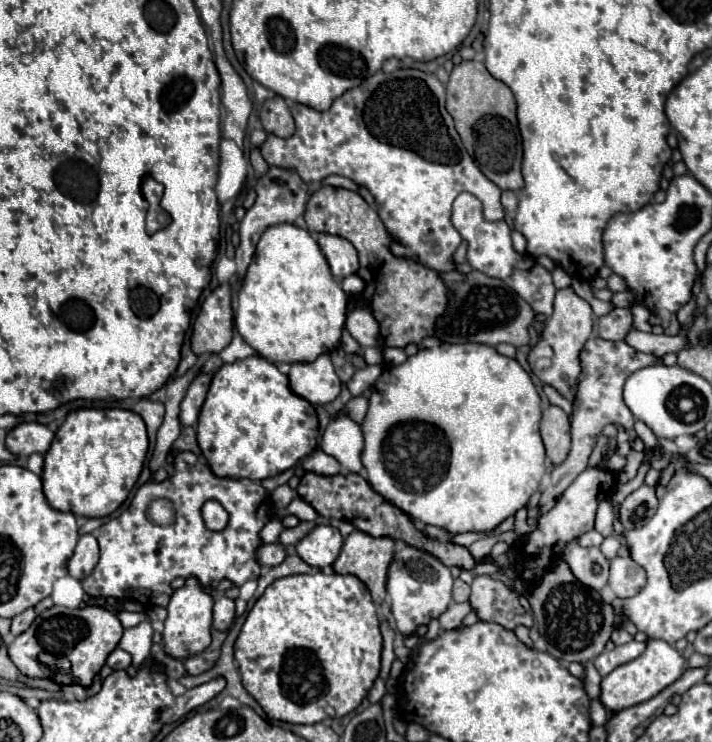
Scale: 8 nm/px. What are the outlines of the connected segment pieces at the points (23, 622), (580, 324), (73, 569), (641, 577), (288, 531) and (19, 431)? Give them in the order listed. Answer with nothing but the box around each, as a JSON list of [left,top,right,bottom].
[[11,608,35,636],[529,288,593,402],[69,534,99,580],[609,558,645,598],[279,522,316,546],[5,422,55,456]]

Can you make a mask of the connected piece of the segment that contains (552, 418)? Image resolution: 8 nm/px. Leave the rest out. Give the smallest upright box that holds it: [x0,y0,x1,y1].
[541,406,571,466]

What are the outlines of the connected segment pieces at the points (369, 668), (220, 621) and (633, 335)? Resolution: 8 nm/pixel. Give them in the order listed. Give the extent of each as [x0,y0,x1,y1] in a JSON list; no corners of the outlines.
[[235,574,383,724],[213,596,235,630],[623,328,687,356]]

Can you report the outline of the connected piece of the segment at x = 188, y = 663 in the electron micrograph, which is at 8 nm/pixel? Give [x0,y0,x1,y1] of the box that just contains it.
[185,656,213,676]

